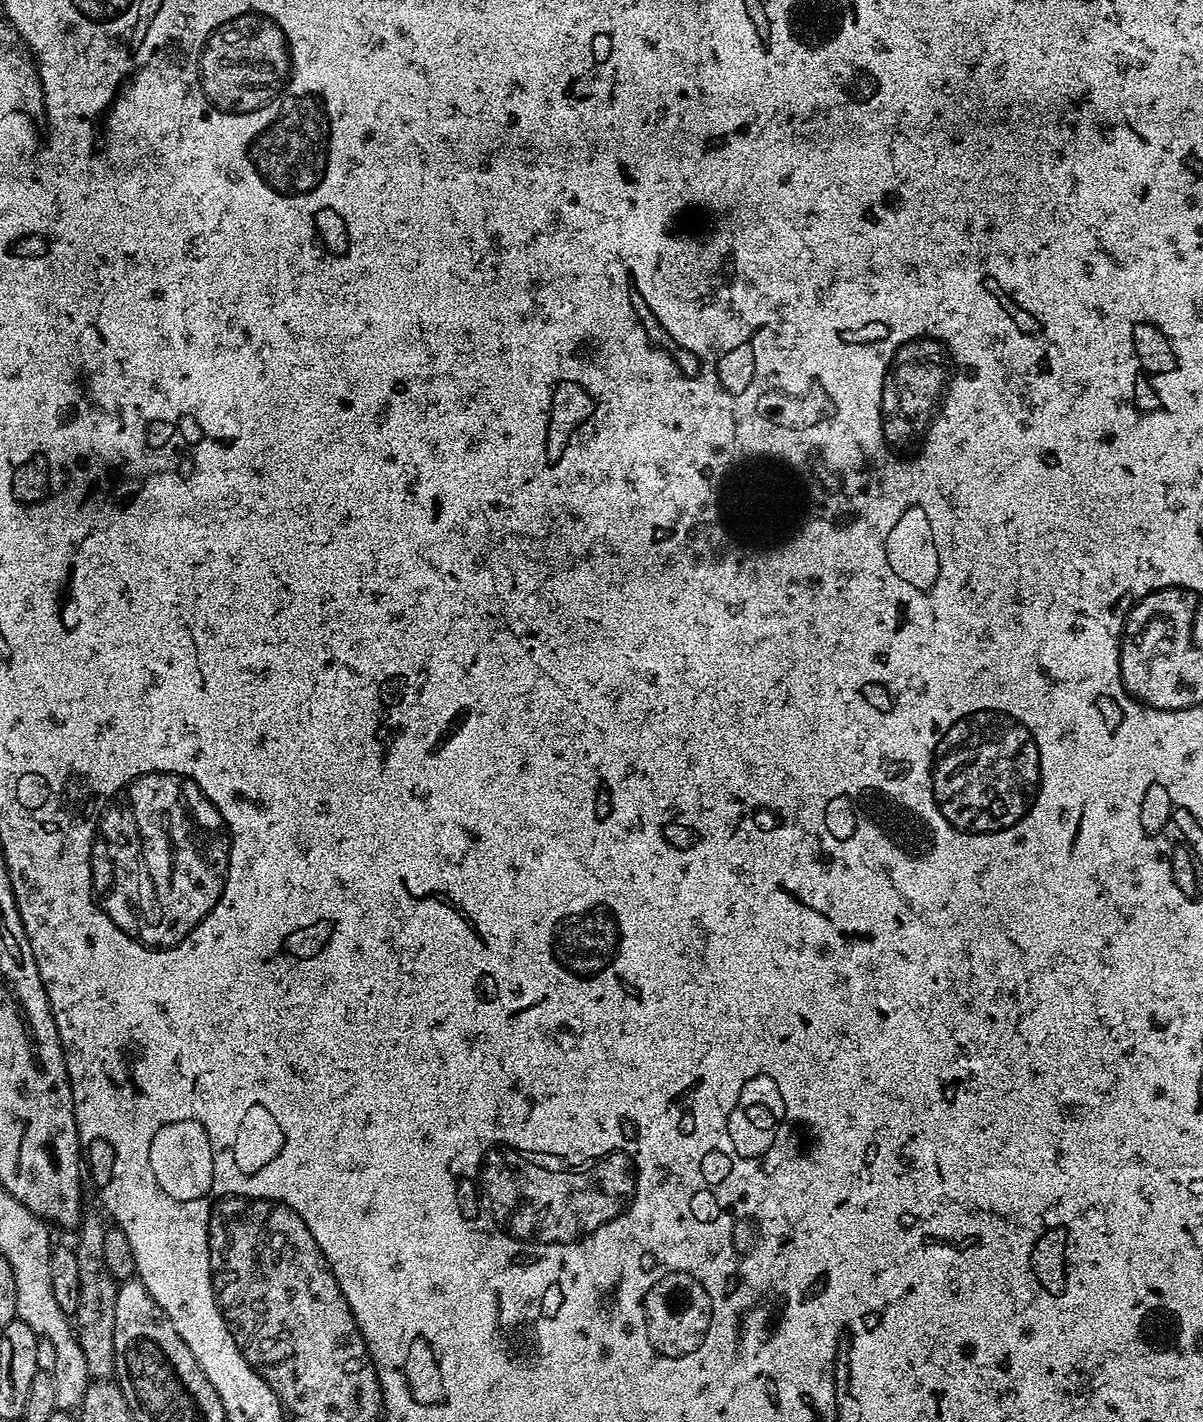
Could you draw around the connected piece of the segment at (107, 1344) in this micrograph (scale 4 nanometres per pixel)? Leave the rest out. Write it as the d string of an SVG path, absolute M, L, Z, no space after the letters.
M85 1215L75 1233L74 1251L78 1258L78 1310L74 1314L74 1331L86 1358L89 1377L108 1378L116 1371L114 1358L114 1306L118 1281L106 1270L102 1258L105 1225L96 1216Z

